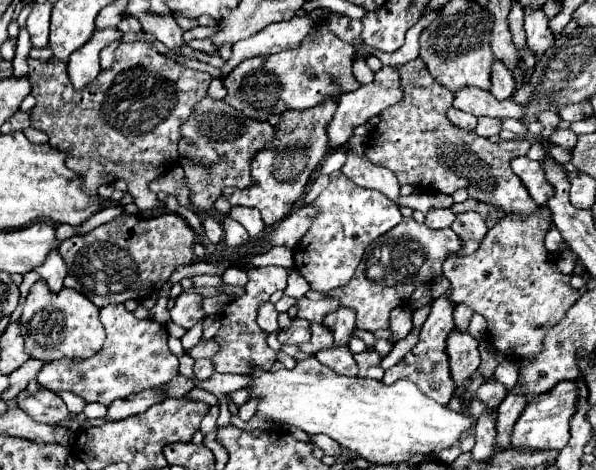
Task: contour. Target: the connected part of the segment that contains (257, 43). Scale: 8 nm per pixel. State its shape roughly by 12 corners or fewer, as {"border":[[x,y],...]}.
{"border":[[311,17],[267,25],[233,43],[221,79],[257,55],[297,47],[313,29]]}

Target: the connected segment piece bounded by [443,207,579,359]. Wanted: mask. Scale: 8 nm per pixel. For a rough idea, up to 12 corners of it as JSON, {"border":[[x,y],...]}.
{"border":[[503,217],[447,259],[455,303],[511,359],[539,353],[579,293],[541,217]]}

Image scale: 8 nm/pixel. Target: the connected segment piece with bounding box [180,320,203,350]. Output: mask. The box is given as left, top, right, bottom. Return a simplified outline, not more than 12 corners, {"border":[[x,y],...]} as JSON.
{"border":[[203,320],[182,337],[184,350],[194,347],[201,339]]}

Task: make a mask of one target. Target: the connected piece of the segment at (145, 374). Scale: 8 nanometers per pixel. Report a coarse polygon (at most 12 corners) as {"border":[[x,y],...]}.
{"border":[[123,303],[99,317],[87,359],[45,363],[37,381],[109,407],[179,375],[167,329]]}

